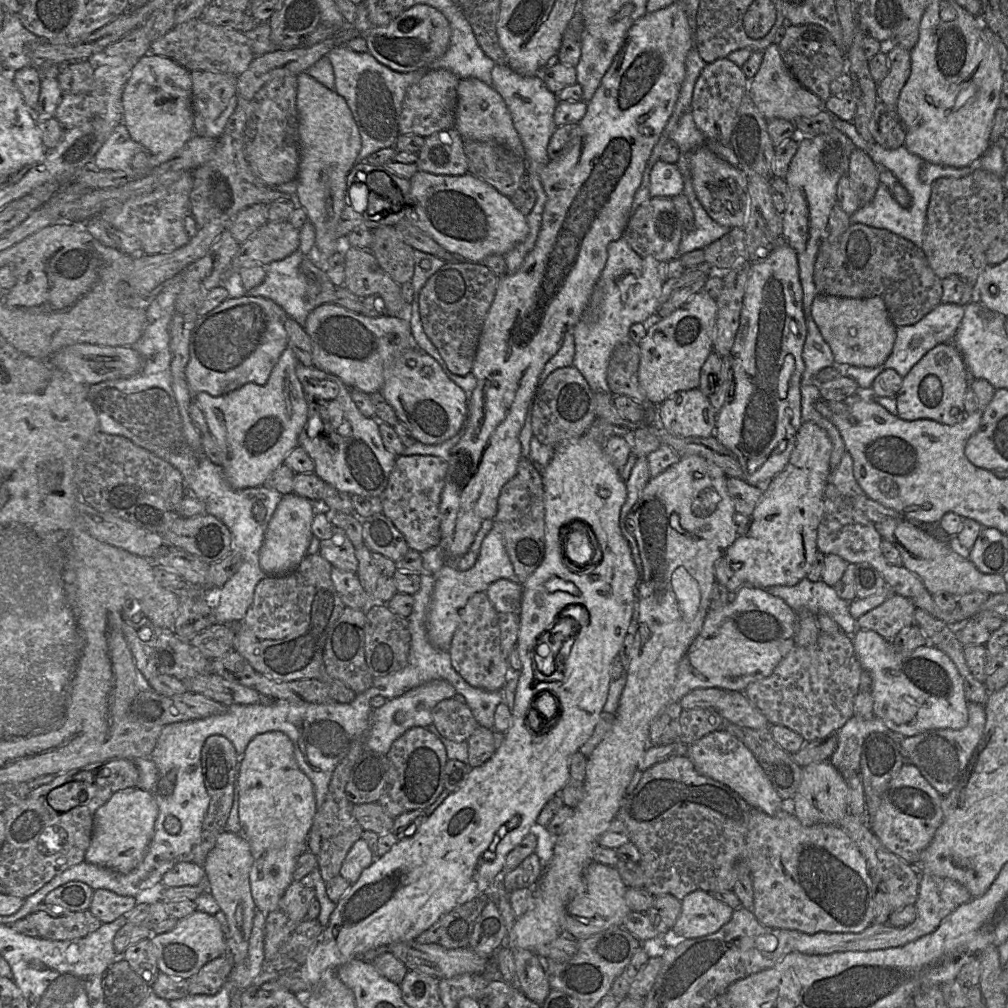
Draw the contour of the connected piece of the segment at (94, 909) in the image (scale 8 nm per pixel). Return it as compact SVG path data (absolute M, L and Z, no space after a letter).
M101 888L94 890L89 911L102 923L110 923L131 911L135 905L135 897Z

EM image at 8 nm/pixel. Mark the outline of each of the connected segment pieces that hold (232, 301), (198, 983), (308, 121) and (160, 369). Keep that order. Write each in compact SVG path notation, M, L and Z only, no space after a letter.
M255 296L227 298L195 321L189 339L189 360L185 368L188 387L194 396L205 392L211 396L227 394L247 383L263 385L288 346L285 321L288 315L274 301Z
M223 954L207 962L195 975L187 979L189 995L218 993L234 966L234 959L229 954Z
M306 72L297 75L296 106L300 142L300 162L296 177L296 202L305 209L308 220L315 227L315 246L319 250L321 262L324 264L335 252L345 254L350 247L347 235L338 238L336 229L344 208L347 176L354 165L358 163L357 157L361 150L361 136L346 100L334 90L326 88Z
M177 274L166 280L151 297L151 302L147 309L147 322L143 333L131 346L143 359L141 370L127 378L107 380L90 385L88 386L88 396L98 416L98 432L125 437L171 464L181 473L187 490L192 491L193 497L205 504L205 514L215 516L229 529L231 534L231 552L237 552L241 555L241 563L233 576L219 589L219 604L212 614L217 624L226 624L231 621L241 621L245 617L253 601L256 585L266 576L266 573L259 565L259 552L264 541L268 523L282 498L282 494L264 485L245 489L233 488L226 480L221 465L214 464L202 449L192 449L184 438L182 419L171 386L171 353L169 347L169 324L174 313L175 301L180 288L181 276Z

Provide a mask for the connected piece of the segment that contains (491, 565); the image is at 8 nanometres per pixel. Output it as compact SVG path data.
M493 527L483 539L479 556L472 568L460 571L454 567L453 563L446 563L434 574L434 577L434 589L426 617L427 636L435 648L447 651L462 610L474 593L486 592L491 583L501 578L520 583L505 549L502 535L496 527Z

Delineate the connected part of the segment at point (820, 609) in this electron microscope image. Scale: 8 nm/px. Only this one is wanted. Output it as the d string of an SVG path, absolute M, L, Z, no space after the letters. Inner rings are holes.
M805 577L794 586L776 585L763 589L770 594L783 599L797 613L808 612L816 617L817 615L824 613L832 618L844 633L853 635L857 631L857 620L854 619L849 612L850 602L840 598L834 587L827 585L822 579L817 582L812 582Z

